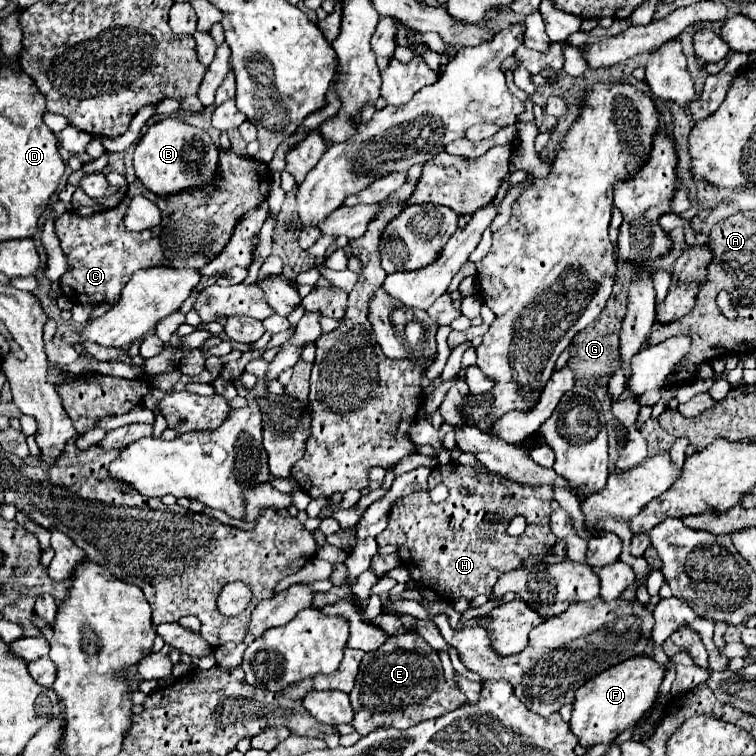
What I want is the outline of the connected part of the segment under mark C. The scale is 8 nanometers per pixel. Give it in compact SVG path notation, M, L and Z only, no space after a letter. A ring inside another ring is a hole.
M234 152L220 154L220 178L226 186L218 192L206 188L192 194L178 194L168 200L160 198L158 208L162 212L162 222L142 232L128 232L124 228L124 212L130 204L128 196L124 196L116 208L92 216L80 216L76 212L58 216L54 220L56 236L68 262L68 270L60 278L62 296L82 306L118 302L122 288L136 270L152 266L204 268L222 252L242 214L268 198L272 180L266 164L252 158L238 158Z

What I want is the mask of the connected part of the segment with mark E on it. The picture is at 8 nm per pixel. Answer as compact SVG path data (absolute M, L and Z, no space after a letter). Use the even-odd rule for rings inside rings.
M416 632L390 636L378 650L364 654L354 690L348 696L356 710L352 726L360 736L388 726L404 730L466 704L466 696L448 686L436 650L432 650Z

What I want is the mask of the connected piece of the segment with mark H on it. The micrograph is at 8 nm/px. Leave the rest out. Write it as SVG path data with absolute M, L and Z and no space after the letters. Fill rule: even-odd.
M456 462L432 468L428 486L440 482L450 488L450 496L444 502L432 504L426 492L404 496L390 508L386 530L376 536L378 546L394 544L402 564L410 570L412 580L438 592L440 598L474 600L478 594L490 596L496 580L504 572L520 568L530 556L548 556L550 548L556 544L556 536L550 530L552 488L548 484L518 484L494 474L478 480L472 466L460 466ZM462 486L470 488L468 496L460 494ZM516 514L528 520L526 532L520 538L506 534L506 528Z

